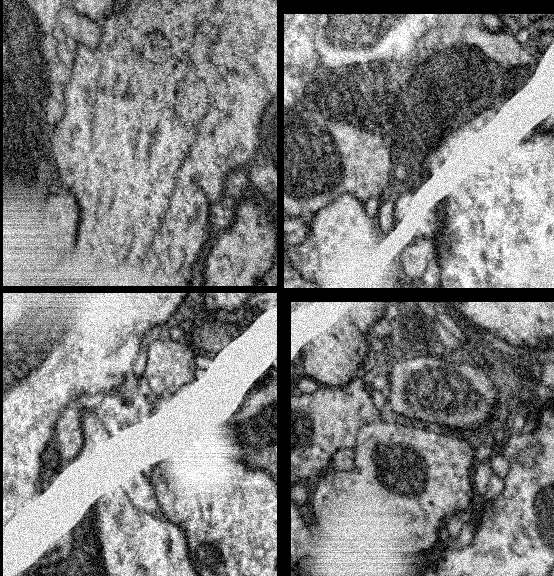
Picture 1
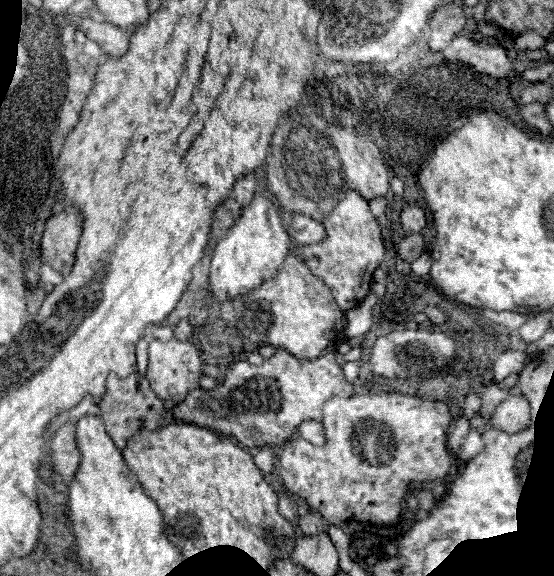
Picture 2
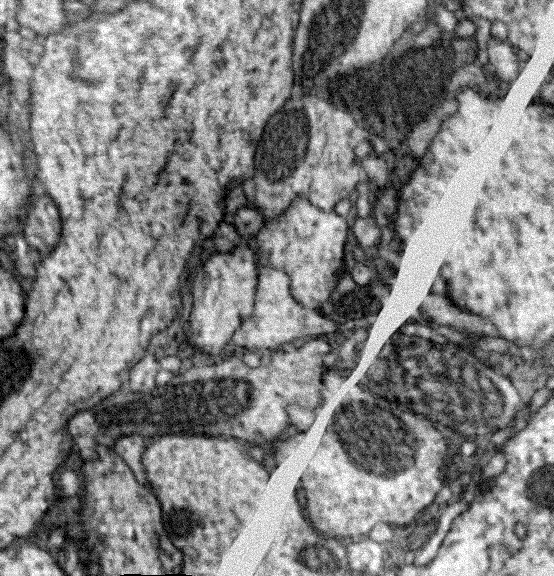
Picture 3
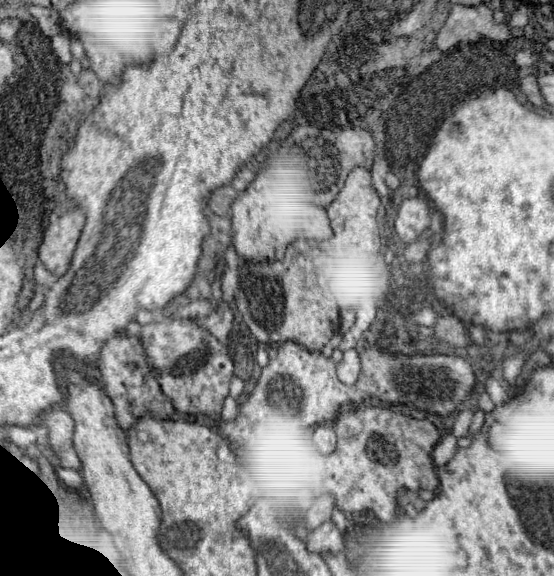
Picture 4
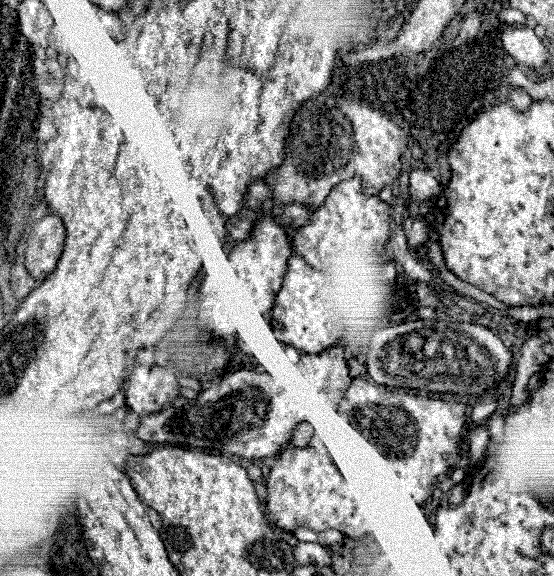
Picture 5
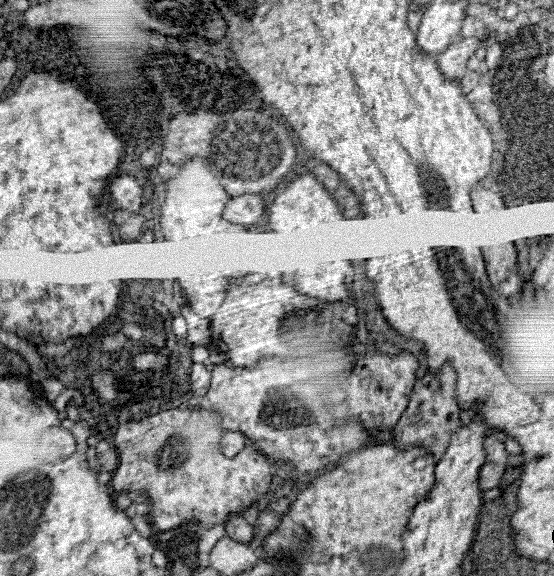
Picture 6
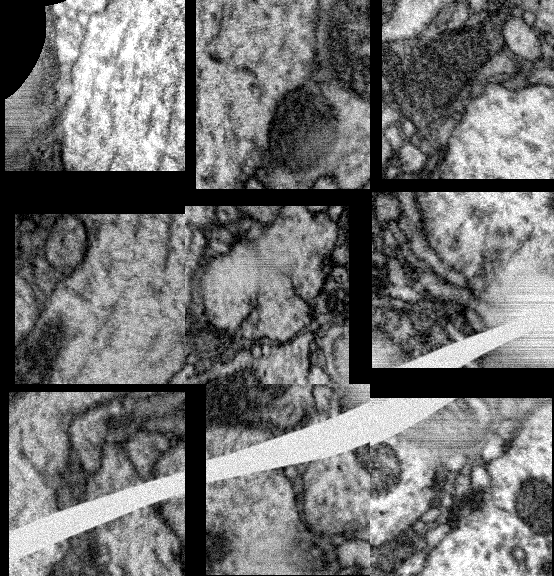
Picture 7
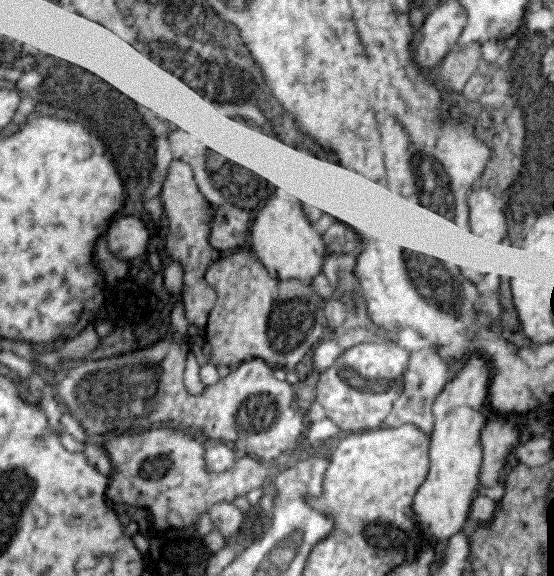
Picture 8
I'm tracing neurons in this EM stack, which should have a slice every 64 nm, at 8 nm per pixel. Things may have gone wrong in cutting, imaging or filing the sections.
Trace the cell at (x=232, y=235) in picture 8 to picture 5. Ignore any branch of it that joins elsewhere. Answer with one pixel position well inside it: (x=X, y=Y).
(x=294, y=215)

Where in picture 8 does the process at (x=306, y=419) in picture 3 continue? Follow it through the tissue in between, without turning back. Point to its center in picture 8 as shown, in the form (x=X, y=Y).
(x=218, y=458)

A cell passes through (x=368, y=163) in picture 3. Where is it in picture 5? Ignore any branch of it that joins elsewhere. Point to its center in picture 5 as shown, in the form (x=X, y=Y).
(x=422, y=185)

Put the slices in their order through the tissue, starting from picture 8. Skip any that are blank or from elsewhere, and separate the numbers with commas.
8, 4, 6, 2, 1, 5, 7, 3

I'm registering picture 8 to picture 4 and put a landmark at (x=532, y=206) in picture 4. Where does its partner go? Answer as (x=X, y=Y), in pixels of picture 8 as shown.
(x=8, y=238)

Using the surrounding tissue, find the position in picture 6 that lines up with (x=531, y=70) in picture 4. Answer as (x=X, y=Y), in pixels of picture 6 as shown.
(x=10, y=54)

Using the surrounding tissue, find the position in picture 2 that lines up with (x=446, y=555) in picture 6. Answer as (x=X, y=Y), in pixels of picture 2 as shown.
(x=102, y=540)

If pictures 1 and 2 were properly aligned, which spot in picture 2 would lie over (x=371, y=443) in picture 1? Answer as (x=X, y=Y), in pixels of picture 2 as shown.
(x=338, y=413)

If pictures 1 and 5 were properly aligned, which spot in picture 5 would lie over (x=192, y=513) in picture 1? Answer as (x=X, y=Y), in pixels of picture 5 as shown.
(x=160, y=495)

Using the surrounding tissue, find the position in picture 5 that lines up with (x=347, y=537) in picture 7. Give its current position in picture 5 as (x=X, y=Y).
(x=307, y=539)

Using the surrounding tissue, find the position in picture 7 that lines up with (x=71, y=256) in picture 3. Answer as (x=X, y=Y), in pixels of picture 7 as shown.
(x=94, y=274)

